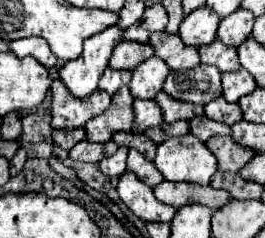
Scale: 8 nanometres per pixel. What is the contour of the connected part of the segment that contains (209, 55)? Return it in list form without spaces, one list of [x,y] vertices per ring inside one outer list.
[[[220,41],[200,47],[198,53],[200,53],[200,63],[204,63],[204,65],[214,65],[220,71],[238,71],[240,69],[236,49],[224,45]]]

